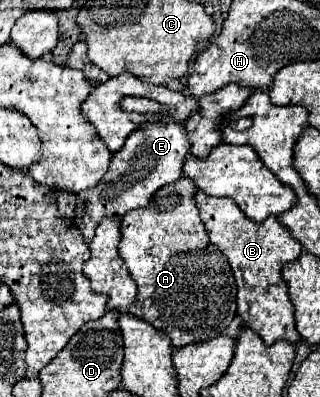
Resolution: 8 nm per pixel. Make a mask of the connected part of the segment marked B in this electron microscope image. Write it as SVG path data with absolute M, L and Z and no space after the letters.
M198 190L194 200L210 242L222 250L232 266L238 286L238 314L242 316L244 324L258 332L266 344L276 340L298 342L300 334L294 328L294 306L288 298L282 266L302 254L302 244L292 238L292 234L278 222L276 216L268 216L264 222L254 222L238 208L232 198L214 198Z

